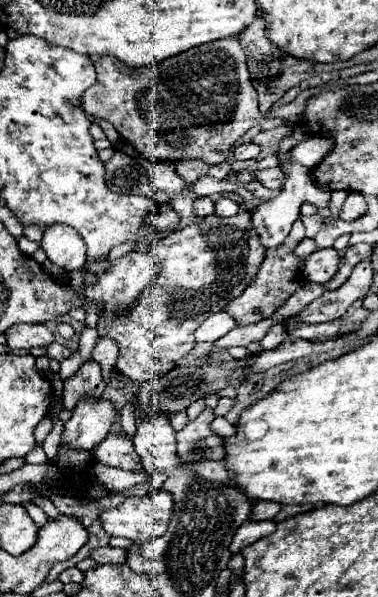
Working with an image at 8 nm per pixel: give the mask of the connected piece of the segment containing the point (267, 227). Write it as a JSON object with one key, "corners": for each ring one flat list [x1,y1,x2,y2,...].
{"corners":[[296,126,294,132,292,132,290,136,286,136,286,140,282,140,278,158,280,158,280,162,282,162,284,172,288,174,288,178,286,178,286,182,284,182,284,186,282,186,282,192,280,192,276,198,272,198,272,200,262,202,260,206,256,206,256,208,250,212,250,214,252,214,252,228,256,230,258,240,260,240,260,244,262,244,264,248,278,248,278,246,284,242,284,238,288,236,292,224,298,220,298,212,300,212,300,206,302,206,304,202,312,202,314,206,320,206,320,208,326,208,326,206,330,204,330,192,320,190,320,188,312,182,312,178,308,178,308,168,306,168,306,166,294,166,294,164,288,164,288,162,284,160,286,152,288,152,294,144,298,144,300,140,304,140,304,138,308,138,308,136,304,134,304,130,300,130,300,126]]}

